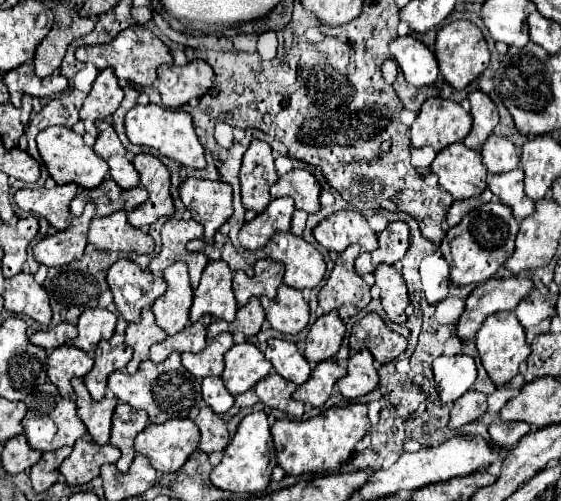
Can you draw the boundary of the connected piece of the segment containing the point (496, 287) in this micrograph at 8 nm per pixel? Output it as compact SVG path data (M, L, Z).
M527 277L491 279L477 285L465 299L465 311L457 323L457 337L467 341L475 339L483 321L497 311L515 311L517 303L529 295L533 281Z

